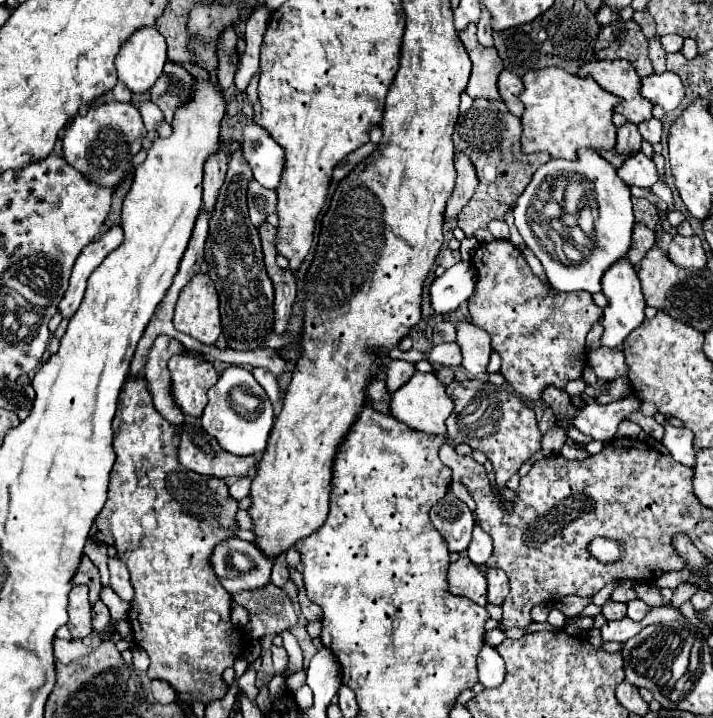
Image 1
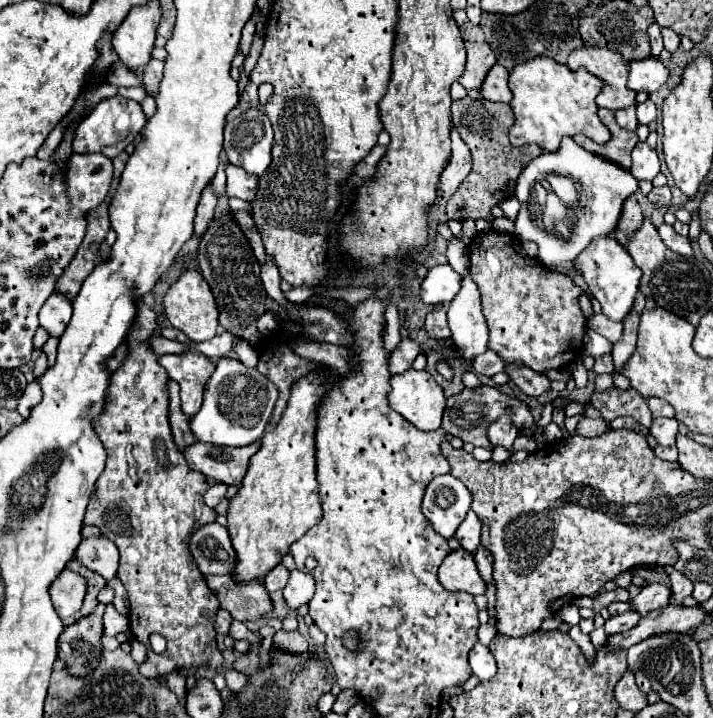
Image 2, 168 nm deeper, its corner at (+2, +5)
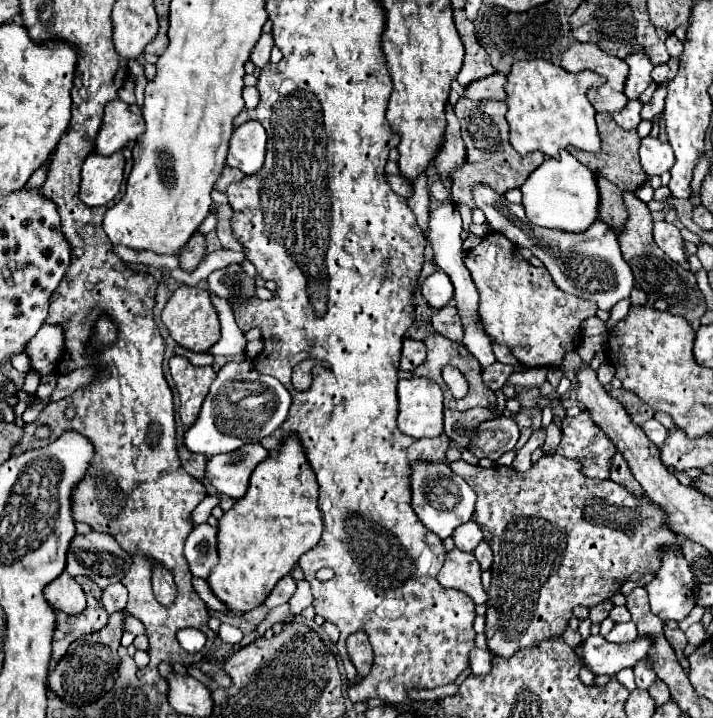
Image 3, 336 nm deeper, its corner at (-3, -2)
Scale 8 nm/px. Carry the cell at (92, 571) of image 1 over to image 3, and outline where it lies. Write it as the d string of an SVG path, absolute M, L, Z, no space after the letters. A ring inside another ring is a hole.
M77 577L77 583L83 587L87 595L87 609L79 615L65 615L57 613L57 627L53 635L53 659L51 665L55 665L61 655L65 655L67 647L81 635L87 635L91 631L99 631L105 627L109 613L105 607L99 603L103 589L97 587L89 577Z

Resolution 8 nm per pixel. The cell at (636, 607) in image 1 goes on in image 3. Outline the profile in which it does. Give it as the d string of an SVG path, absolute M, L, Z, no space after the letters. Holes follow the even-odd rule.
M675 549L663 553L657 577L645 585L649 593L651 611L663 621L681 621L695 607L693 573L687 561Z

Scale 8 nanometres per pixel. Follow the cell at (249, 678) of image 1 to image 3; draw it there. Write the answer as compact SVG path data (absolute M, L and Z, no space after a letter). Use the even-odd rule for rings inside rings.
M288 603L280 605L276 608L271 609L266 619L257 625L255 629L255 637L259 639L263 633L271 628L275 623L284 623L288 620L290 615L290 608Z

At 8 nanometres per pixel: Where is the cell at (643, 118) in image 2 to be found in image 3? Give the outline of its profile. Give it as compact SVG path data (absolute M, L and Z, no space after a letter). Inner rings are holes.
M659 87L659 89L653 93L651 101L643 105L643 109L641 109L641 119L647 119L647 121L655 119L655 117L663 111L663 105L665 105L665 87Z

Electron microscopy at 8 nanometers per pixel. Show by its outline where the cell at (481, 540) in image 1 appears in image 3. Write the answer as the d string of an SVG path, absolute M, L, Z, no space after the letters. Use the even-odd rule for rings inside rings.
M469 521L469 523L461 525L457 529L457 533L453 533L453 541L455 541L457 549L461 549L465 553L473 553L473 549L483 541L483 533L475 521Z

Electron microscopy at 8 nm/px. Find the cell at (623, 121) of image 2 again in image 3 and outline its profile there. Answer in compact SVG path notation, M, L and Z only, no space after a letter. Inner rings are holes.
M639 99L629 101L625 109L621 109L621 111L617 111L617 113L613 113L613 119L615 119L615 121L617 121L617 125L619 125L619 127L623 127L623 129L637 129L637 125L641 123L641 117L639 117L641 107L643 107L643 103L641 103Z

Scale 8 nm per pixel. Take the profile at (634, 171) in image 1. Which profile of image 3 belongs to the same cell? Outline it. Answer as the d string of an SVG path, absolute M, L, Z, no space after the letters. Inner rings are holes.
M645 137L641 141L639 157L641 157L641 165L645 169L645 175L649 179L655 175L663 175L675 163L675 155L673 155L669 143L661 143L659 139L653 139L653 137Z

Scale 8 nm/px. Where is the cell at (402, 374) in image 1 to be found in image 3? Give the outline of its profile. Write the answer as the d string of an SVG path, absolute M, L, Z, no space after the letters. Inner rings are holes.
M405 339L403 341L403 355L401 355L401 369L413 371L425 361L425 343L417 339Z

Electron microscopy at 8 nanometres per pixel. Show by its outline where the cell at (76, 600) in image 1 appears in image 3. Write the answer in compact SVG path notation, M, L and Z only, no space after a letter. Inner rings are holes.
M65 571L45 587L45 599L51 603L53 609L67 615L79 615L81 611L85 611L87 605L81 585Z

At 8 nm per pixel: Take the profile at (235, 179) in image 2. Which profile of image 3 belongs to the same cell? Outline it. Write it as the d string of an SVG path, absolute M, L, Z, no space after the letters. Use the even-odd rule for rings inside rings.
M225 167L225 169L223 169L221 179L215 183L215 189L217 189L217 191L221 191L221 193L225 193L225 191L227 191L225 187L229 187L231 183L239 183L239 181L243 181L243 177L245 177L245 173L243 173L243 171L237 171L237 169Z

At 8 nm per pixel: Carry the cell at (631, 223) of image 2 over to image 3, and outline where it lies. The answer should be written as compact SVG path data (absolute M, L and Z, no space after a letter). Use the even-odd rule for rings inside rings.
M597 175L597 183L601 187L601 221L607 223L617 233L621 233L629 217L623 201L623 191L615 183L609 183L605 177L599 175Z

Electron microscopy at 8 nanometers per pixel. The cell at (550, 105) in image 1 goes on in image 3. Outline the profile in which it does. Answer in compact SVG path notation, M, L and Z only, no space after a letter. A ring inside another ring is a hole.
M545 59L513 63L507 75L507 123L511 127L511 145L519 155L543 151L557 157L561 149L573 145L583 151L601 151L601 137L595 123L595 109L587 99L591 87L599 87L601 77L593 71L577 75L557 67Z

